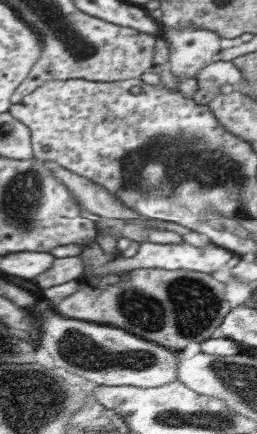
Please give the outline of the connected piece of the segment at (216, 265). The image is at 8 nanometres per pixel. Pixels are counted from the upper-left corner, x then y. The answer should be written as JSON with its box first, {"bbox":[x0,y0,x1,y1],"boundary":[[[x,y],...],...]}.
{"bbox":[95,242,233,275],"boundary":[[[138,242],[138,250],[134,256],[125,258],[118,255],[114,260],[107,262],[105,266],[101,266],[95,270],[95,275],[115,274],[118,272],[126,272],[132,269],[157,268],[164,270],[184,269],[199,273],[211,274],[219,270],[233,256],[229,250],[216,246],[208,242],[204,247],[196,247],[188,243],[178,244],[154,244],[152,242]]]}

